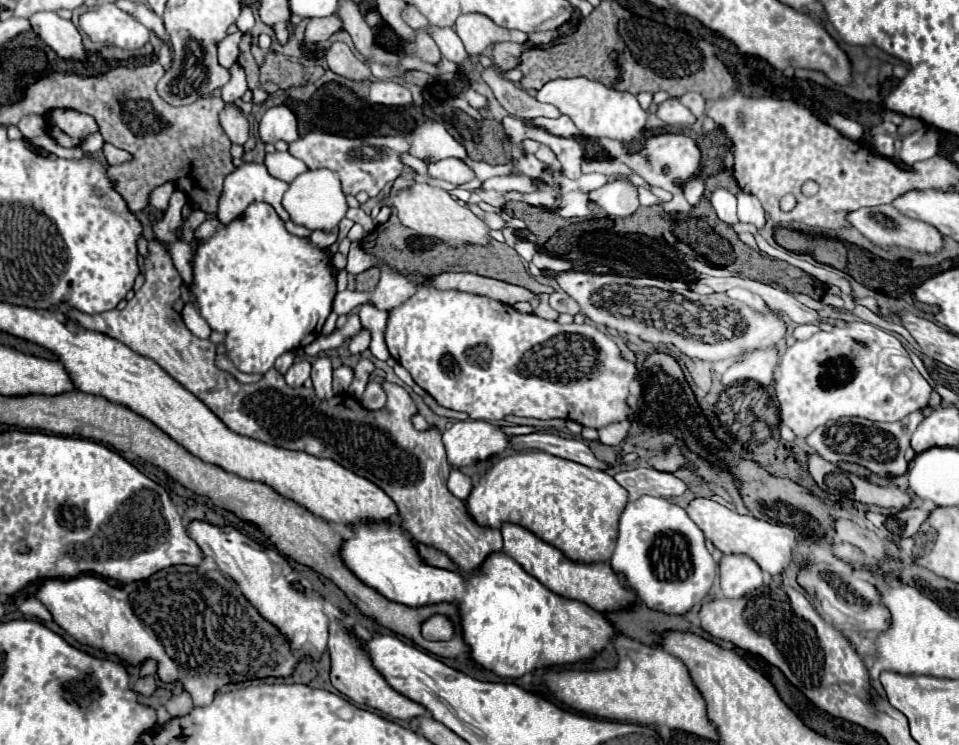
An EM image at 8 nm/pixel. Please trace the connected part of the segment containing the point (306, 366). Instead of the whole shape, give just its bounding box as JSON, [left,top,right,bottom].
[285,359,311,387]

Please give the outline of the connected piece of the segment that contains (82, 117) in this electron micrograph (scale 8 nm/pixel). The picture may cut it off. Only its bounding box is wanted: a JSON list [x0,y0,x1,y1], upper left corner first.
[47,109,99,147]

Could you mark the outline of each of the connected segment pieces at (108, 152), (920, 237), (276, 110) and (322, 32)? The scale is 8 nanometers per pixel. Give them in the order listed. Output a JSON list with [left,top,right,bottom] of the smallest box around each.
[[103,143,133,165],[847,205,943,253],[259,105,297,143],[304,15,342,43]]

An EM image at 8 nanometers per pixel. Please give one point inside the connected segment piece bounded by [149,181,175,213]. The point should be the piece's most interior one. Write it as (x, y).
(159, 197)

